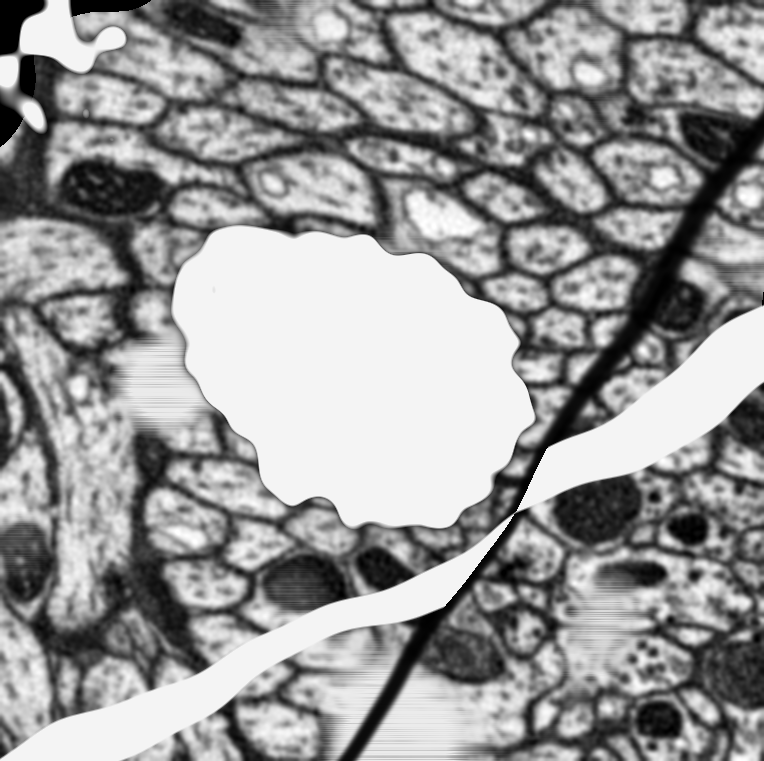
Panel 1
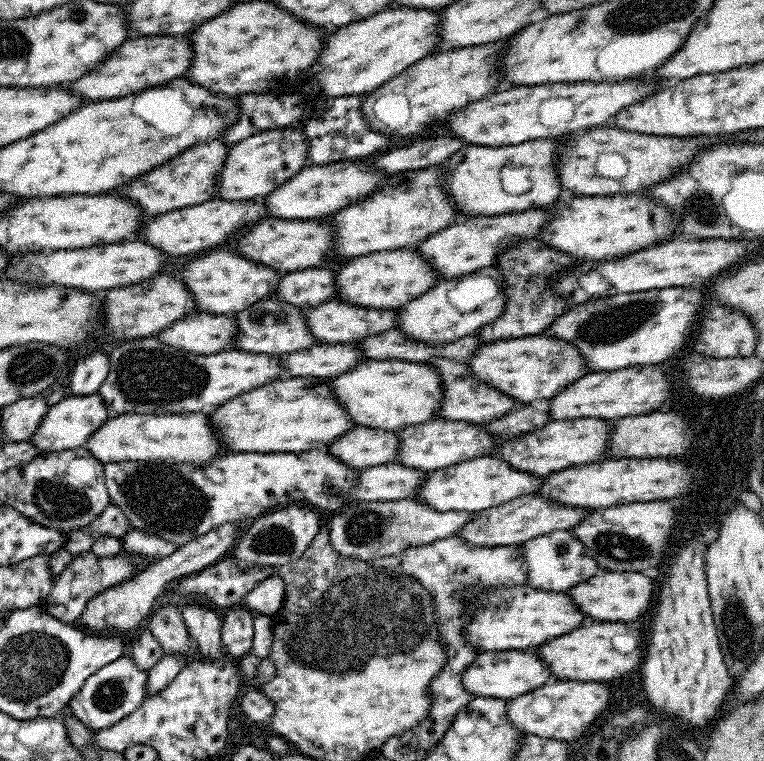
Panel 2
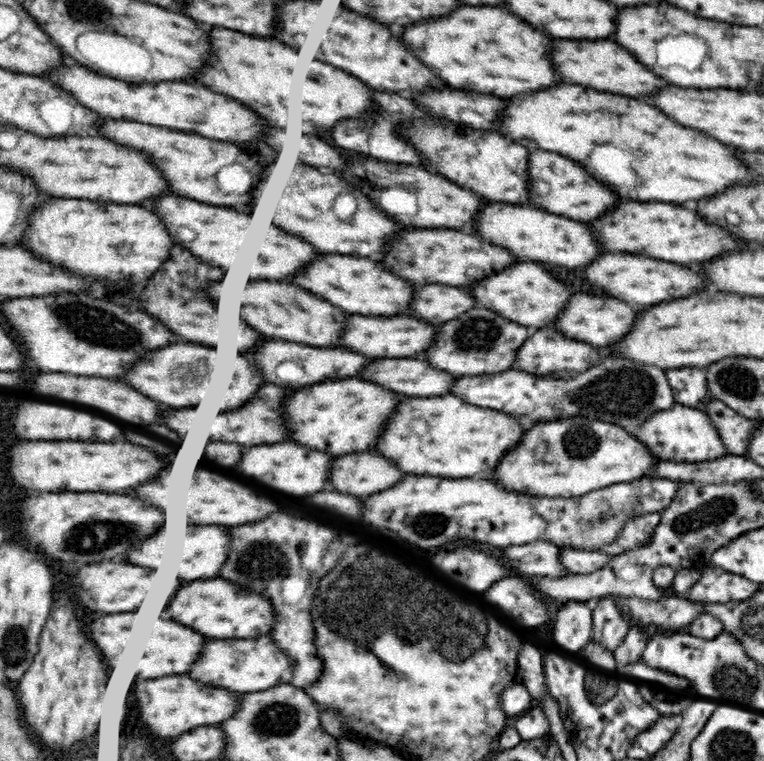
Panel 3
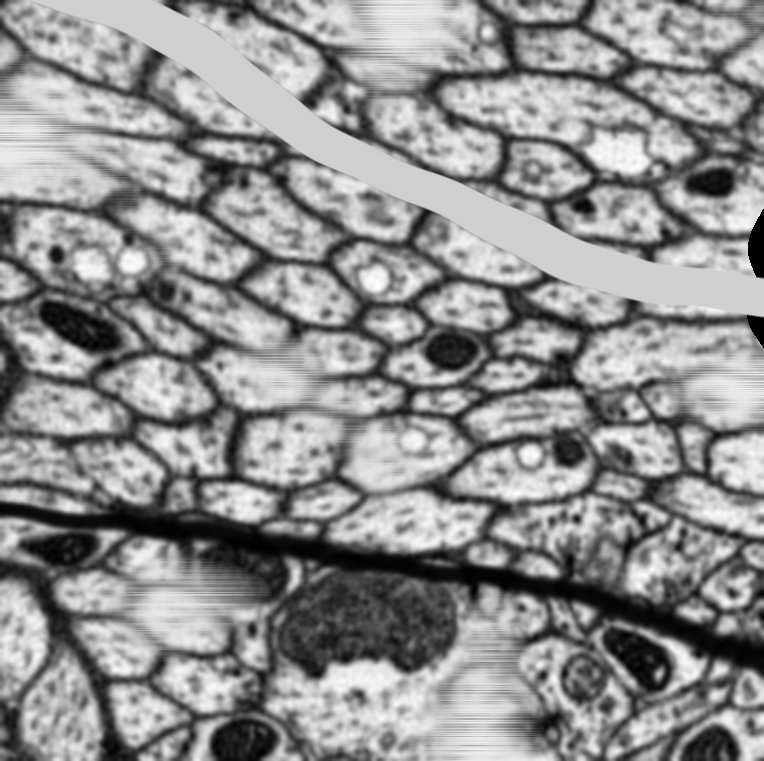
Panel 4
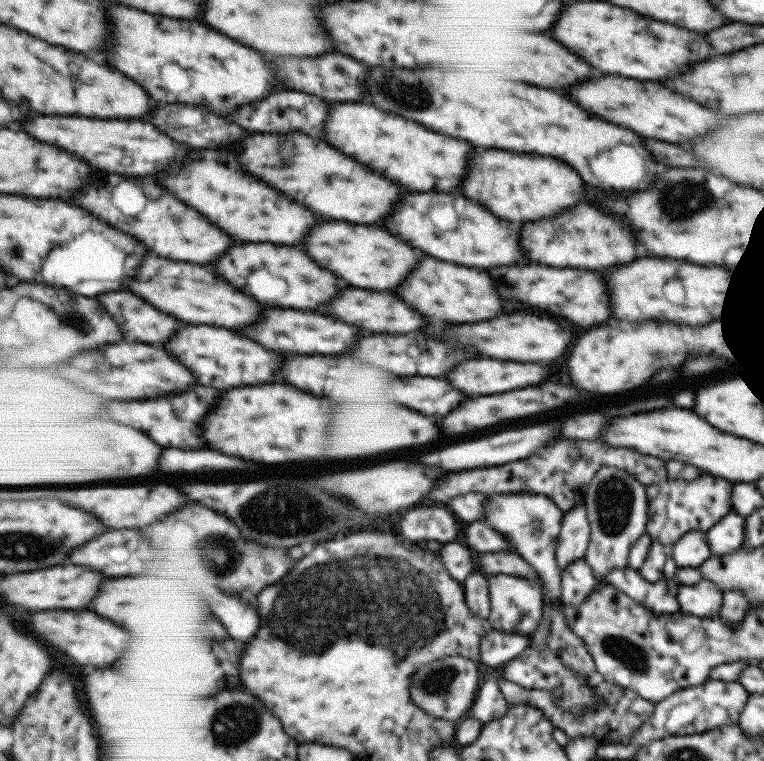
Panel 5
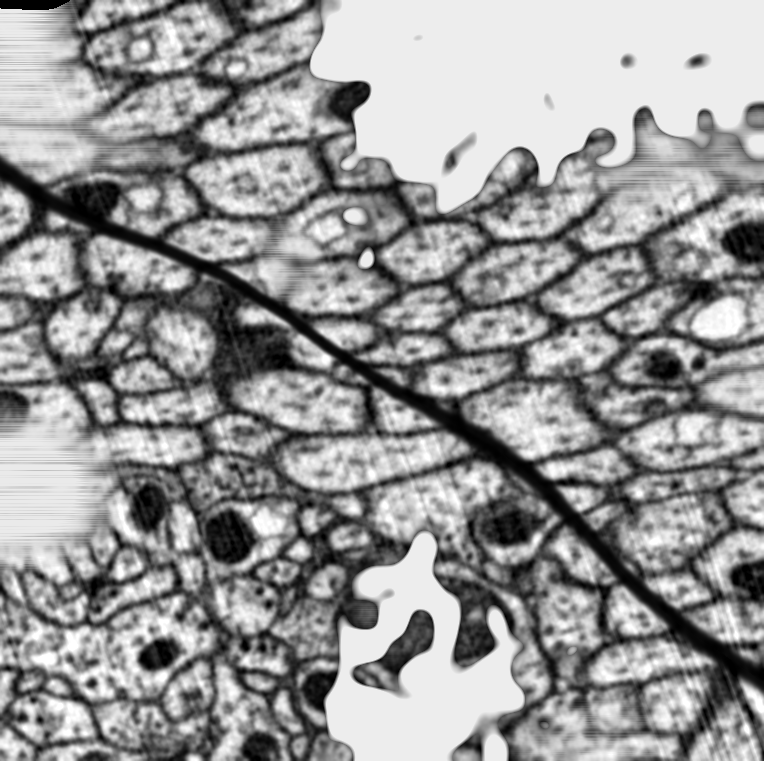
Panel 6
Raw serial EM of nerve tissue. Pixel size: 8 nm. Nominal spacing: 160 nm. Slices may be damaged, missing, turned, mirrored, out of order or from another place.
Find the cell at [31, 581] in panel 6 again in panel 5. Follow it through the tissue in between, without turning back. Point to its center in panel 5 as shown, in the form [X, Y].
[704, 600]

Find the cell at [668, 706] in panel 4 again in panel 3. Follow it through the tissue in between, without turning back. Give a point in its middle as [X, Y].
[643, 746]

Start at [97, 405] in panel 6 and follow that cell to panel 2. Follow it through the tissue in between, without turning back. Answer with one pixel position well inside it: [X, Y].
[20, 421]

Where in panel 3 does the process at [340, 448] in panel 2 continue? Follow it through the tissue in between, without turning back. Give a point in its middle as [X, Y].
[367, 474]

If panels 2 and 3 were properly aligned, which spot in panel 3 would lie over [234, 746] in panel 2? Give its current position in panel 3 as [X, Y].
[554, 739]

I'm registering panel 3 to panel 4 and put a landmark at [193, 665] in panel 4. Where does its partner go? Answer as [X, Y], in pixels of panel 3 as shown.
[208, 651]

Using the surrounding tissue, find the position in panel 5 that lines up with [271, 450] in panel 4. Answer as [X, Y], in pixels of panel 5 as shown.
[290, 421]

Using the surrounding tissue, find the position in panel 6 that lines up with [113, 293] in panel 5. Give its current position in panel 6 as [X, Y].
[646, 288]

